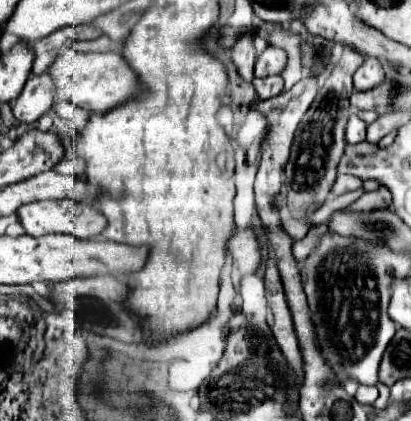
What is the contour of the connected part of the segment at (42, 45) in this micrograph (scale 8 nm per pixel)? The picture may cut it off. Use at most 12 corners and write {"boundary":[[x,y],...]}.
{"boundary":[[92,25],[62,27],[32,43],[32,73],[46,73],[68,41],[94,39]]}

